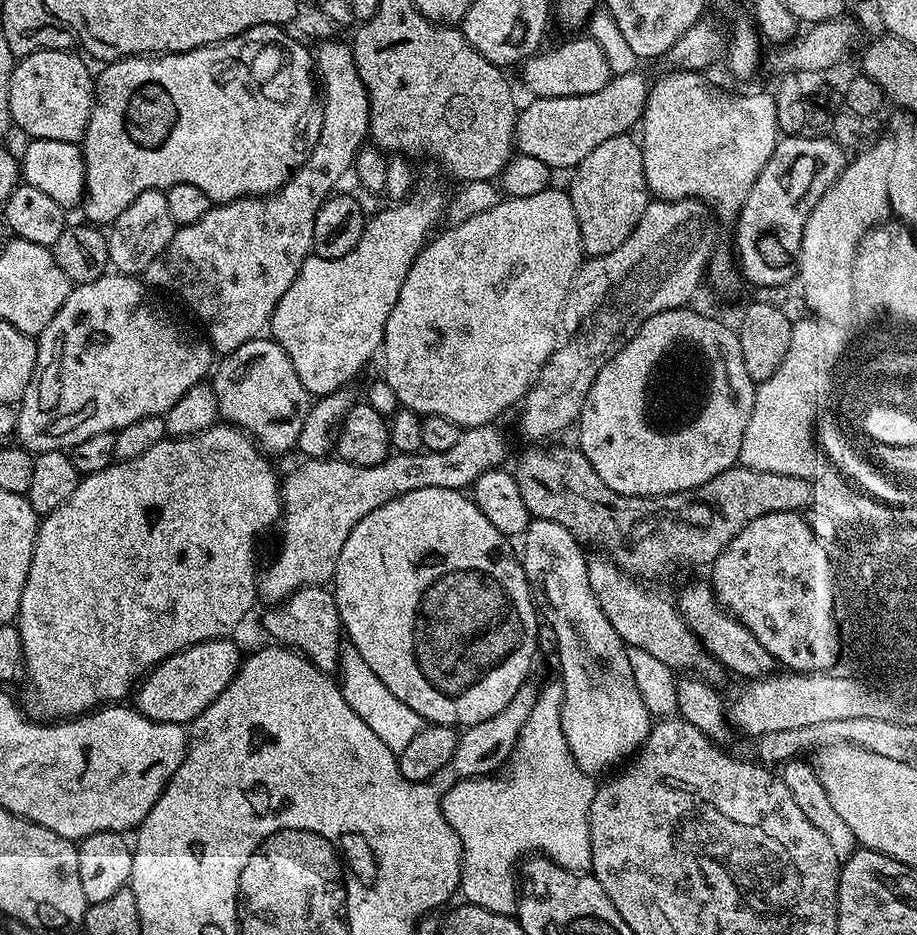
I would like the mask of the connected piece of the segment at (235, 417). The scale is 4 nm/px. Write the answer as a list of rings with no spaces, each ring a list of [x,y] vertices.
[[[257,338],[221,360],[224,361],[215,365],[210,380],[218,398],[220,420],[247,432],[265,453],[293,451],[298,434],[302,434],[302,422],[306,422],[310,397],[302,378],[298,378],[298,370],[294,370],[290,354],[274,339]]]

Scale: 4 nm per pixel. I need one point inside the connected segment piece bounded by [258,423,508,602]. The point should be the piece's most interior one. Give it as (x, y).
(322, 500)

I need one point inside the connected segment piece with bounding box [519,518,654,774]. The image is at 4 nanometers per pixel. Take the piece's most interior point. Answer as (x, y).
(604, 718)

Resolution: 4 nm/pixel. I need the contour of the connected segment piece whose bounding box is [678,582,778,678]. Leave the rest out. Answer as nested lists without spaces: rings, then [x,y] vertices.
[[[711,583],[686,585],[680,592],[678,607],[692,633],[717,664],[725,669],[730,668],[738,675],[744,676],[743,678],[763,678],[777,671],[778,665],[770,650],[766,650],[766,646],[762,646],[762,642],[758,642],[758,638],[754,638],[754,634],[750,634],[750,630],[746,630],[742,622],[738,622],[724,611],[724,607],[716,601]]]

